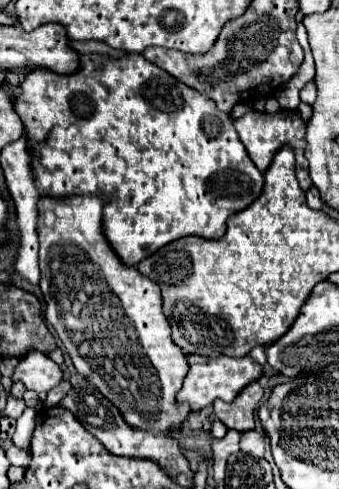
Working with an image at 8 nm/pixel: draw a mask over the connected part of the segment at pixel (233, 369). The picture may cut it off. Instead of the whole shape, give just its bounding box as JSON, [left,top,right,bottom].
[176,355,262,411]

